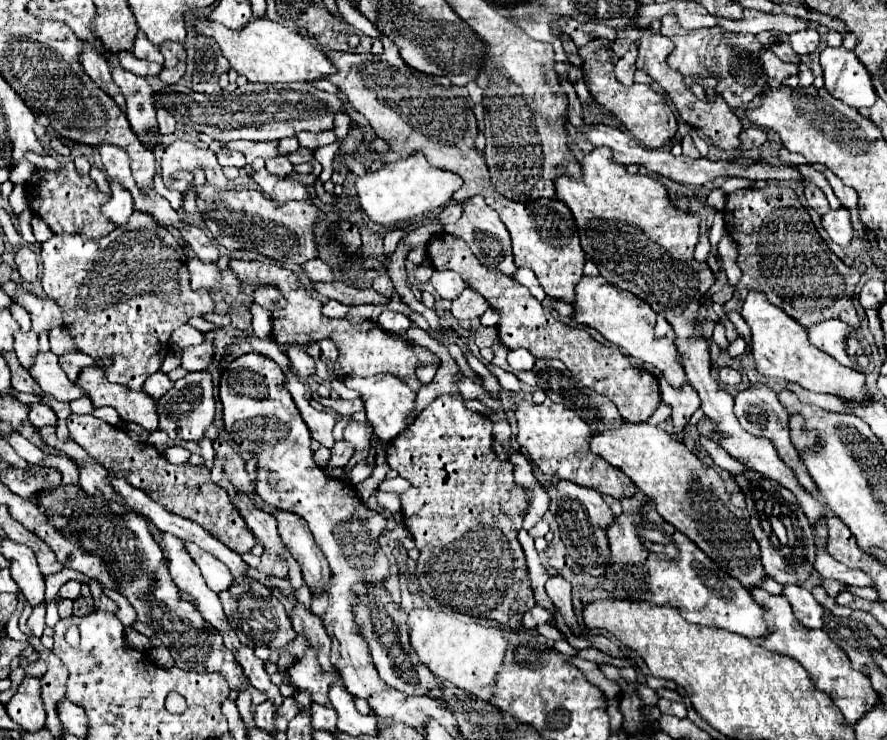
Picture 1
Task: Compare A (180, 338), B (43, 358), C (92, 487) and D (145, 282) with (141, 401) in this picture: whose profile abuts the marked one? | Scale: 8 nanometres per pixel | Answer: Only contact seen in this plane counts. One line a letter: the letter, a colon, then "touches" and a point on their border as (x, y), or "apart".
A: apart
B: touches (80, 387)
C: apart
D: touches (116, 382)

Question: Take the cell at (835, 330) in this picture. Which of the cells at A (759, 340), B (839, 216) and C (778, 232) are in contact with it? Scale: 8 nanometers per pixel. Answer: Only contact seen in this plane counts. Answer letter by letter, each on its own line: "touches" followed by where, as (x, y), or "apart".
A: touches (830, 354)
B: apart
C: touches (836, 319)

